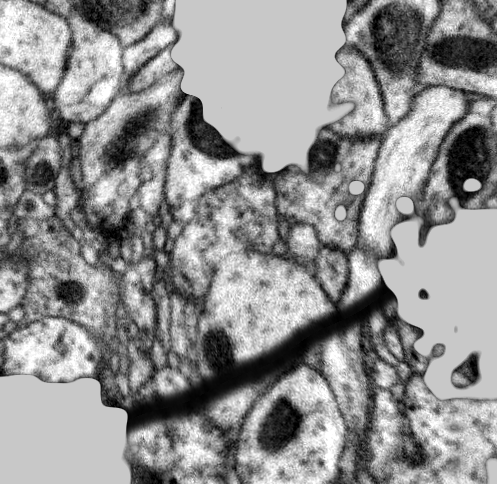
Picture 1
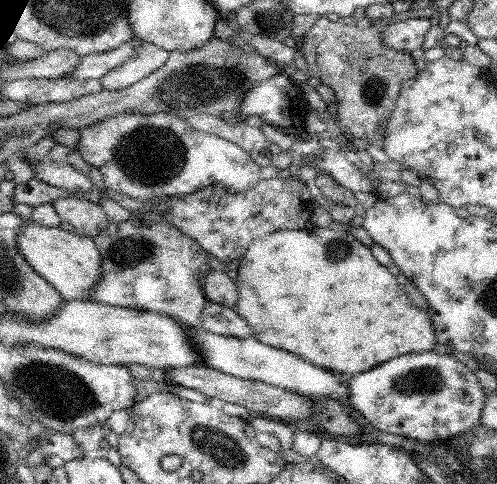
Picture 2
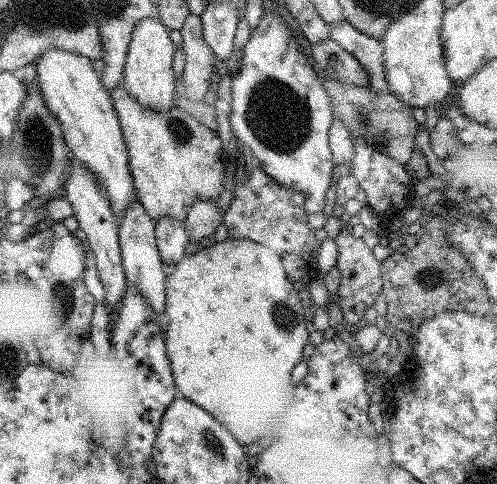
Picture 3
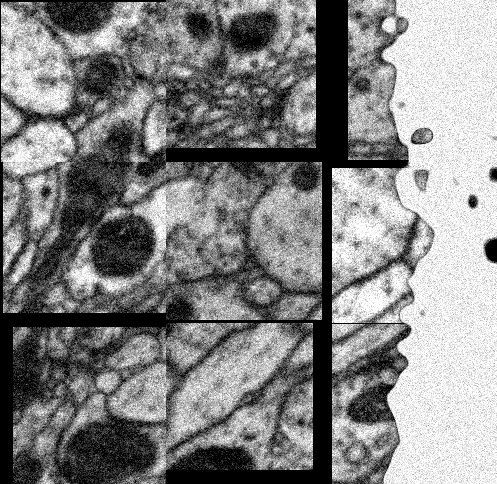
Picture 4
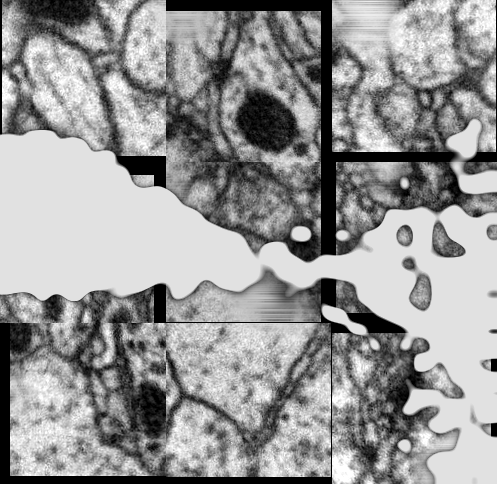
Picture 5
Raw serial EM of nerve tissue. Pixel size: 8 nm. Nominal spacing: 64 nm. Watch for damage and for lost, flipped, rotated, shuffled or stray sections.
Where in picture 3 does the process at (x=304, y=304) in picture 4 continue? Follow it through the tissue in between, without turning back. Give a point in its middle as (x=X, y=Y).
(x=172, y=235)

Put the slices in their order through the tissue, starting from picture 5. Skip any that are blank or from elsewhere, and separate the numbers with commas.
5, 3, 1, 2, 4

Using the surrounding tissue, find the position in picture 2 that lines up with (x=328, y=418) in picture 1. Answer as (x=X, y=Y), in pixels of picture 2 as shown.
(x=381, y=410)

